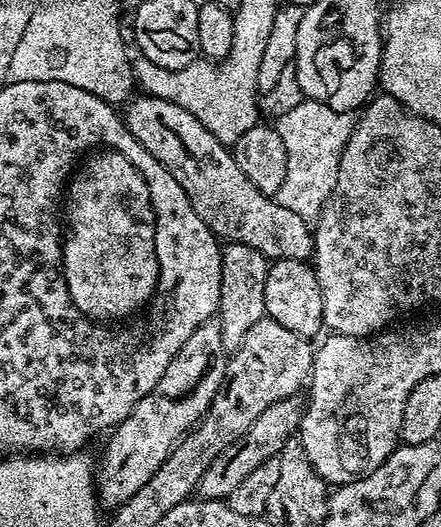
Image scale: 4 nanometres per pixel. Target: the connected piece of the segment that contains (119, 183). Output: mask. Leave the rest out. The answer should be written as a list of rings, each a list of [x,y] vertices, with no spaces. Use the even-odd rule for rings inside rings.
[[[104,149],[91,157],[69,182],[62,267],[76,308],[86,318],[107,324],[110,318],[127,318],[134,310],[142,311],[155,293],[159,282],[155,213],[147,182],[125,156]]]

